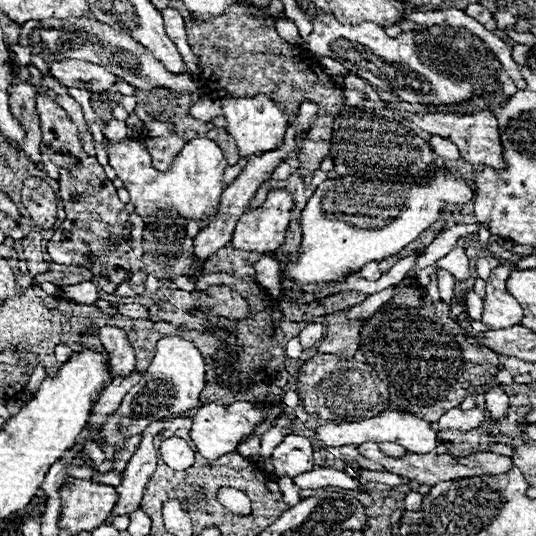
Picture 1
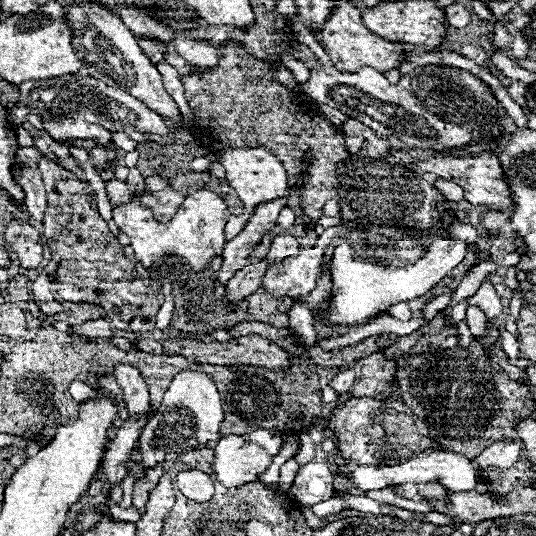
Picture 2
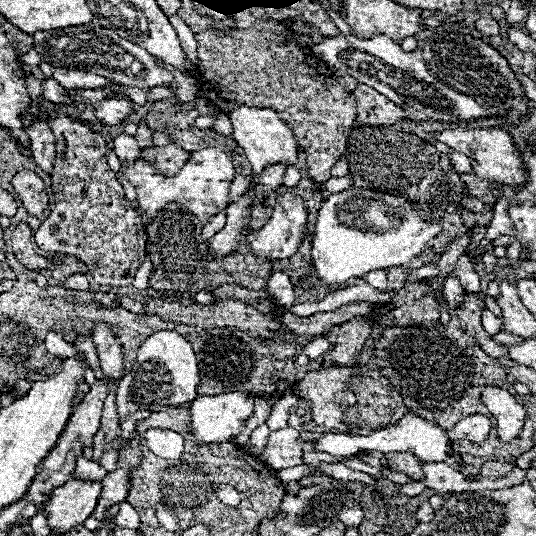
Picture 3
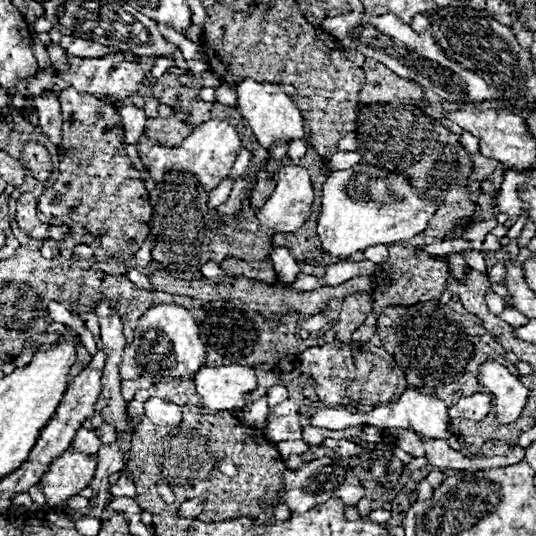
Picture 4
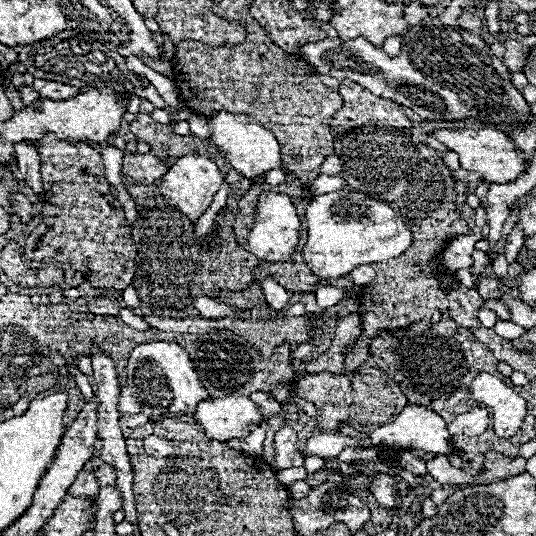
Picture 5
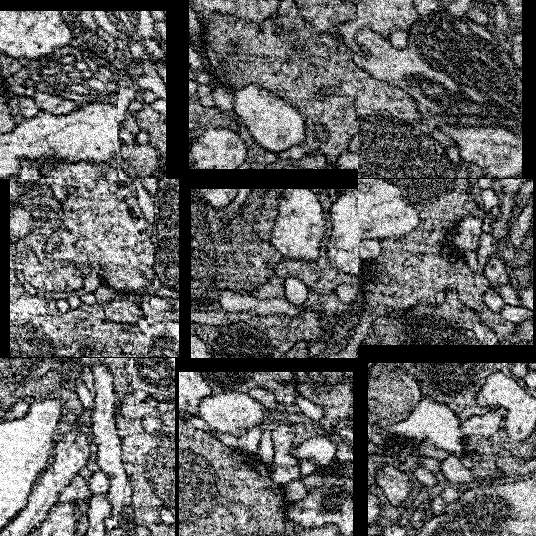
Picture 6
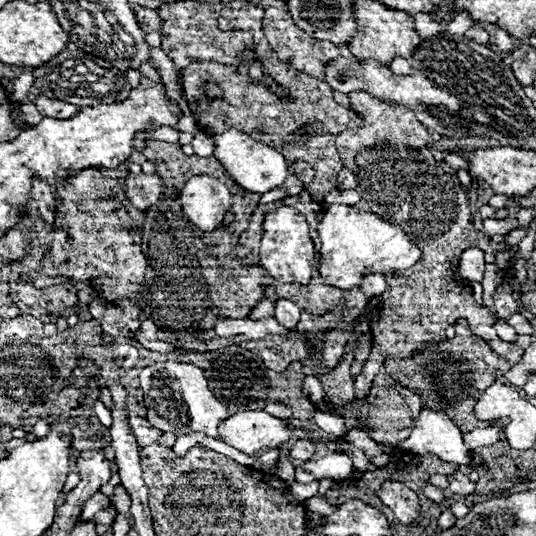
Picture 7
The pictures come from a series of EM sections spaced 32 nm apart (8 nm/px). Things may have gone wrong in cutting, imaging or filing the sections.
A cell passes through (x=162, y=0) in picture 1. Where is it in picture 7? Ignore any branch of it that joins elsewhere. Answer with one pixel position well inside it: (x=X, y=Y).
(x=148, y=20)

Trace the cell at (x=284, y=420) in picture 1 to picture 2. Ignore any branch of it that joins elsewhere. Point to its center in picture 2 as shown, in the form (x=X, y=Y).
(x=290, y=469)

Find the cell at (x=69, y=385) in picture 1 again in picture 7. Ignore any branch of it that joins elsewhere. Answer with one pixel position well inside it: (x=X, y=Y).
(x=20, y=508)

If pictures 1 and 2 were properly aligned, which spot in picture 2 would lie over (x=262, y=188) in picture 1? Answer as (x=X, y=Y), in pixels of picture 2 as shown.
(x=266, y=237)

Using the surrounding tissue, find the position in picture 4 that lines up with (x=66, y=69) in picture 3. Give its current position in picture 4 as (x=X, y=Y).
(x=74, y=37)

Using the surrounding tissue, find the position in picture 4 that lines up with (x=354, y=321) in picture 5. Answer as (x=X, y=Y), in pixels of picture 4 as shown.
(x=363, y=299)

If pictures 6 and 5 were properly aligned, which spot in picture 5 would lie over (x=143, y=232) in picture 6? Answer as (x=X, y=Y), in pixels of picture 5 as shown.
(x=123, y=226)

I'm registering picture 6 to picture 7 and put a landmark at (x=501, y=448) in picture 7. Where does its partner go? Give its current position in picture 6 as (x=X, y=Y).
(x=498, y=438)

